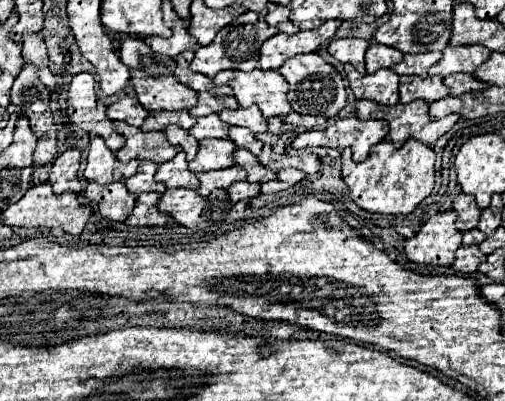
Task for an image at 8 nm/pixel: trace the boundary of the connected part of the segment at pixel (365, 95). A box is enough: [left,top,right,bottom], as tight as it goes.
[344,65,398,105]

